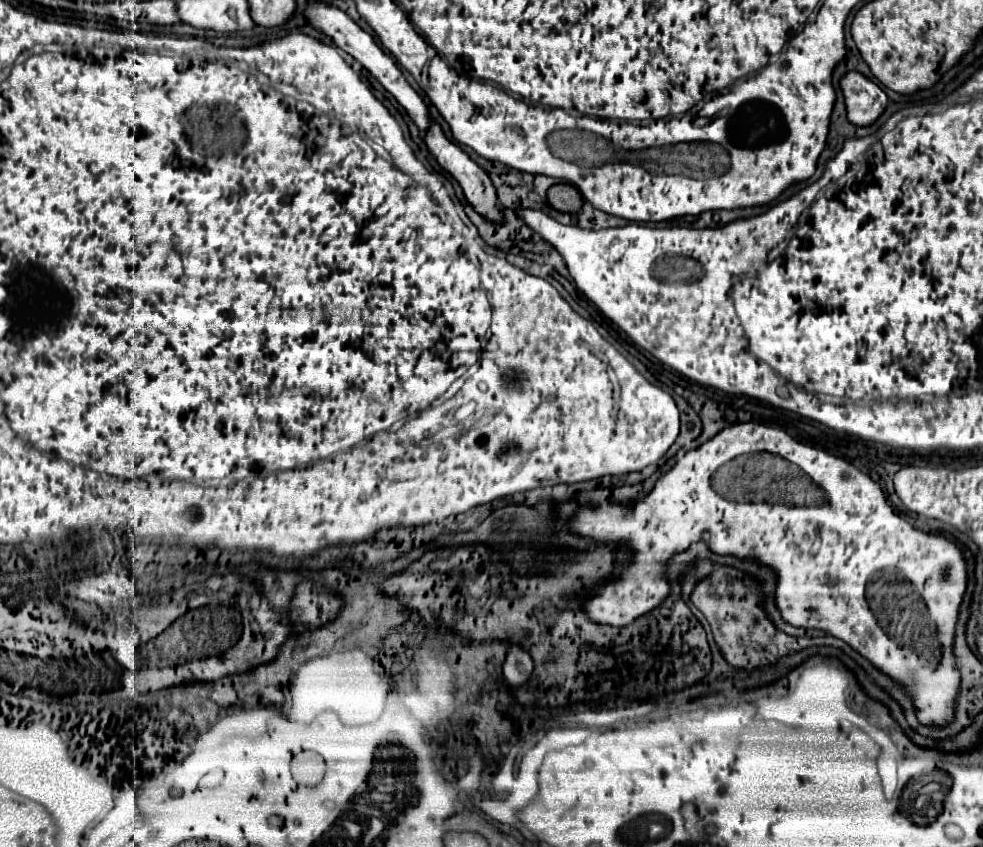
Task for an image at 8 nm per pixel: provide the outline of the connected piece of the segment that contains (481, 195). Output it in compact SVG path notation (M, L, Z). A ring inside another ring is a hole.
M435 123L431 125L431 129L425 133L425 143L427 143L429 151L433 153L433 157L437 159L437 163L439 163L445 171L449 171L449 173L459 181L467 203L469 203L481 217L485 217L485 219L491 221L491 223L501 223L501 221L505 221L503 209L497 207L497 193L495 193L495 187L493 187L489 175L487 175L475 161L471 161L467 153L463 153L457 145L453 145L453 143L443 135L443 131L441 131L439 125L435 125Z

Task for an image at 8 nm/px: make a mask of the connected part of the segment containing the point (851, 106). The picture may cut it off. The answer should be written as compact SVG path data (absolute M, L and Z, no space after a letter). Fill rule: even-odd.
M851 71L841 79L841 89L845 95L847 119L857 127L873 125L887 107L883 89L857 71Z

